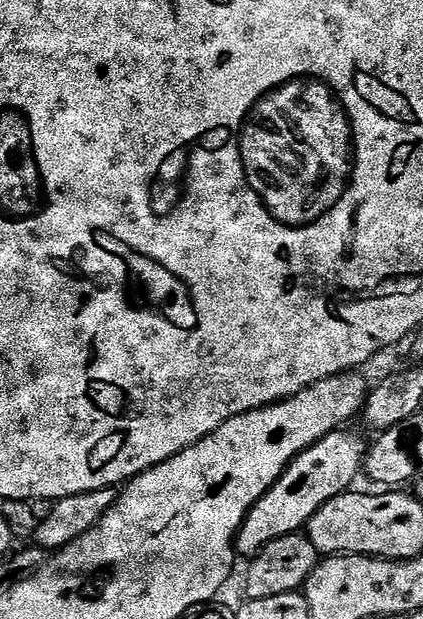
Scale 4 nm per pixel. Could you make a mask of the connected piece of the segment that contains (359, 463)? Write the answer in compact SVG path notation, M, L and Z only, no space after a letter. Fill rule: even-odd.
M338 429L323 437L314 447L307 448L299 457L285 466L284 473L255 501L247 513L243 525L237 531L235 551L238 556L252 557L271 541L279 537L298 534L327 501L344 495L354 486L357 474L362 474L365 466L367 443L364 443L350 429Z

